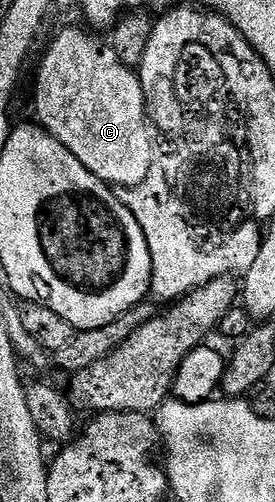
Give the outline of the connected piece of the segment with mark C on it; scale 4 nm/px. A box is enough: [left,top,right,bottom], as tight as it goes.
[35,28,152,190]

